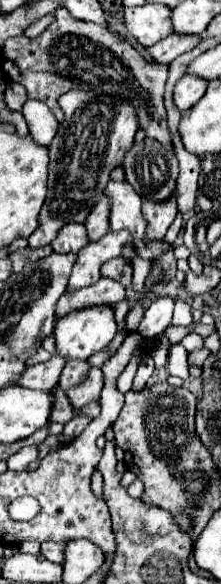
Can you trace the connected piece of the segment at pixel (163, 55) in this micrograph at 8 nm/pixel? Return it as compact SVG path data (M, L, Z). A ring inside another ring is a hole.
M173 33L173 35L165 37L163 41L155 43L153 47L149 47L149 53L153 55L153 59L157 63L169 65L177 55L195 49L201 41L203 41L201 35L179 35L179 33Z

